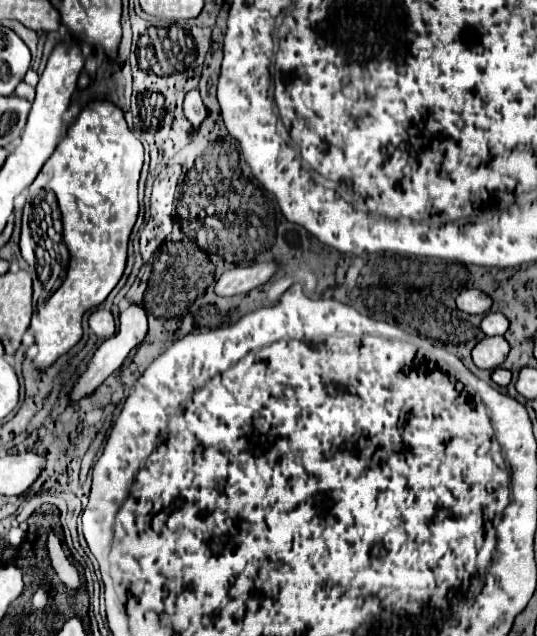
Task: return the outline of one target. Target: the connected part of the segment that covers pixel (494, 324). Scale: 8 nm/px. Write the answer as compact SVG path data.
M489 312L481 320L481 330L487 336L503 336L509 330L509 320L501 312Z

